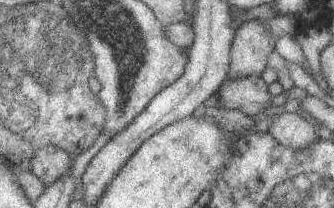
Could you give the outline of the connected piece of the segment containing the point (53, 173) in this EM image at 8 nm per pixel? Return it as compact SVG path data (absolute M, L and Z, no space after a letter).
M43 145L43 148L39 148L33 158L30 158L31 173L47 186L71 171L72 160L73 158L61 148Z

